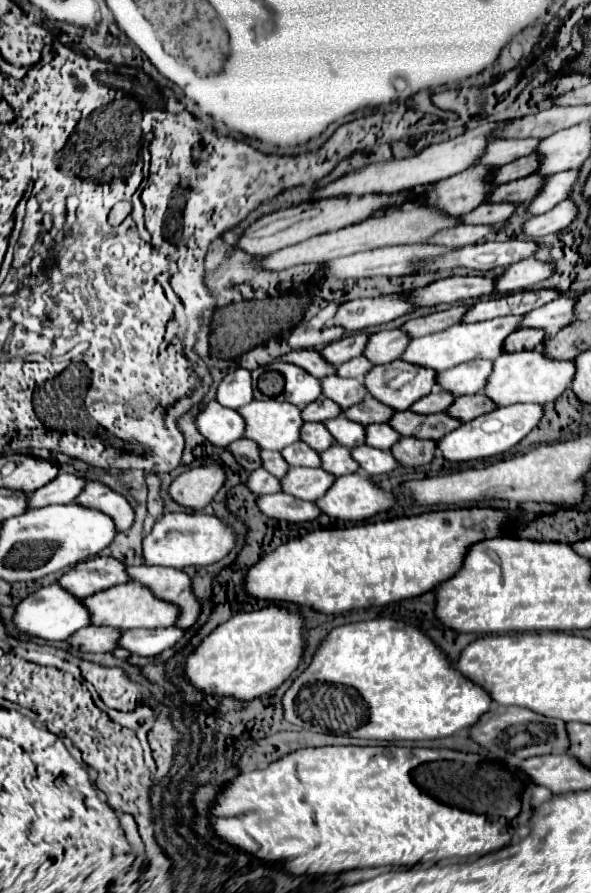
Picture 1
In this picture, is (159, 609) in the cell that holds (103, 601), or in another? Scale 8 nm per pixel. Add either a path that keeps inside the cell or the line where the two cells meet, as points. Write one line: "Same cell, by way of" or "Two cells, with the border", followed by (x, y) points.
Same cell, by way of (104, 603)

